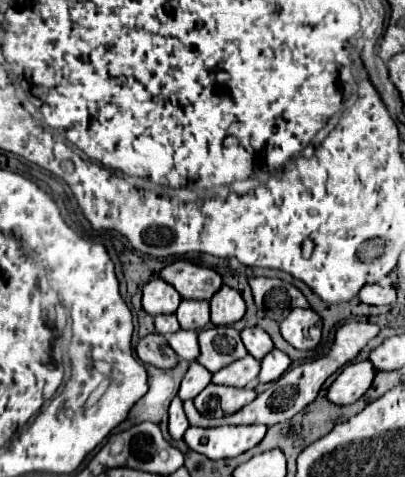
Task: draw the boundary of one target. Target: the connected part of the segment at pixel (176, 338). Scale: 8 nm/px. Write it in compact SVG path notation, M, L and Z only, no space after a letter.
M179 329L177 333L173 333L171 337L167 337L169 347L177 353L179 359L185 361L195 361L199 355L199 345L197 345L197 331L183 331Z

